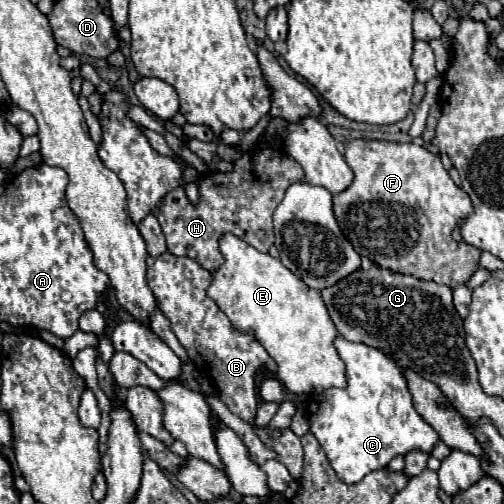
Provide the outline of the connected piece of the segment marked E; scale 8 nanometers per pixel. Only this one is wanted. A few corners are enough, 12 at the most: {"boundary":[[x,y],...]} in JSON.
{"boundary":[[234,234],[206,294],[294,394],[344,388],[324,300]]}

